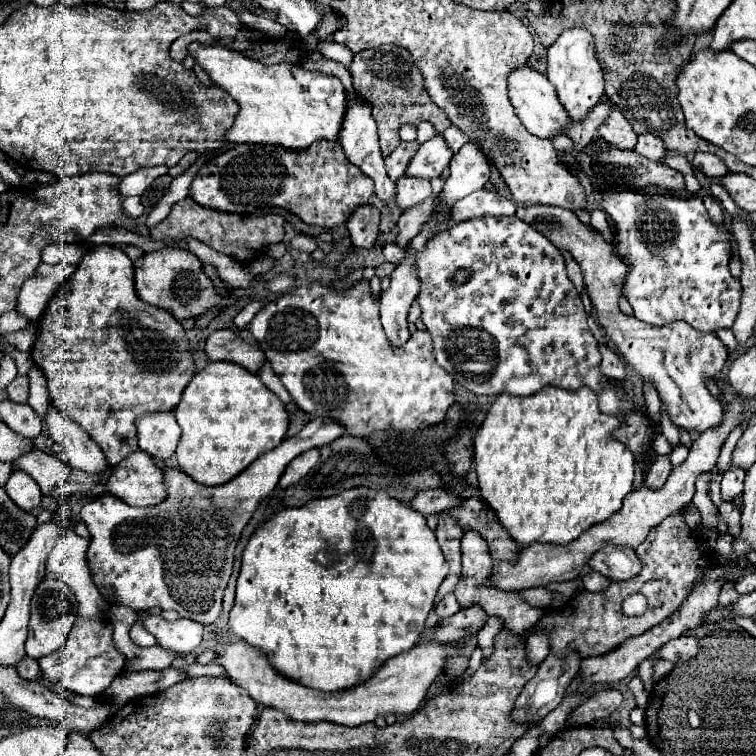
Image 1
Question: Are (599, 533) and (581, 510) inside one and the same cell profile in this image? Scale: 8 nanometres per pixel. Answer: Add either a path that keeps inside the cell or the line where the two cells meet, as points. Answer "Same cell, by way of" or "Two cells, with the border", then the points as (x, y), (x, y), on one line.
Two cells, with the border (571, 542), (578, 539), (583, 534), (583, 531), (592, 527), (595, 523), (605, 521), (605, 519), (614, 515), (617, 511)

